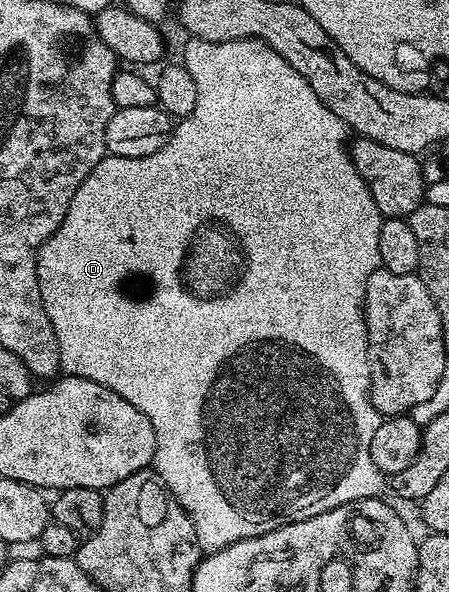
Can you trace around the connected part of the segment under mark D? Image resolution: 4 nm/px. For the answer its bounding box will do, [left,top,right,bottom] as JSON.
[37,38,384,554]

